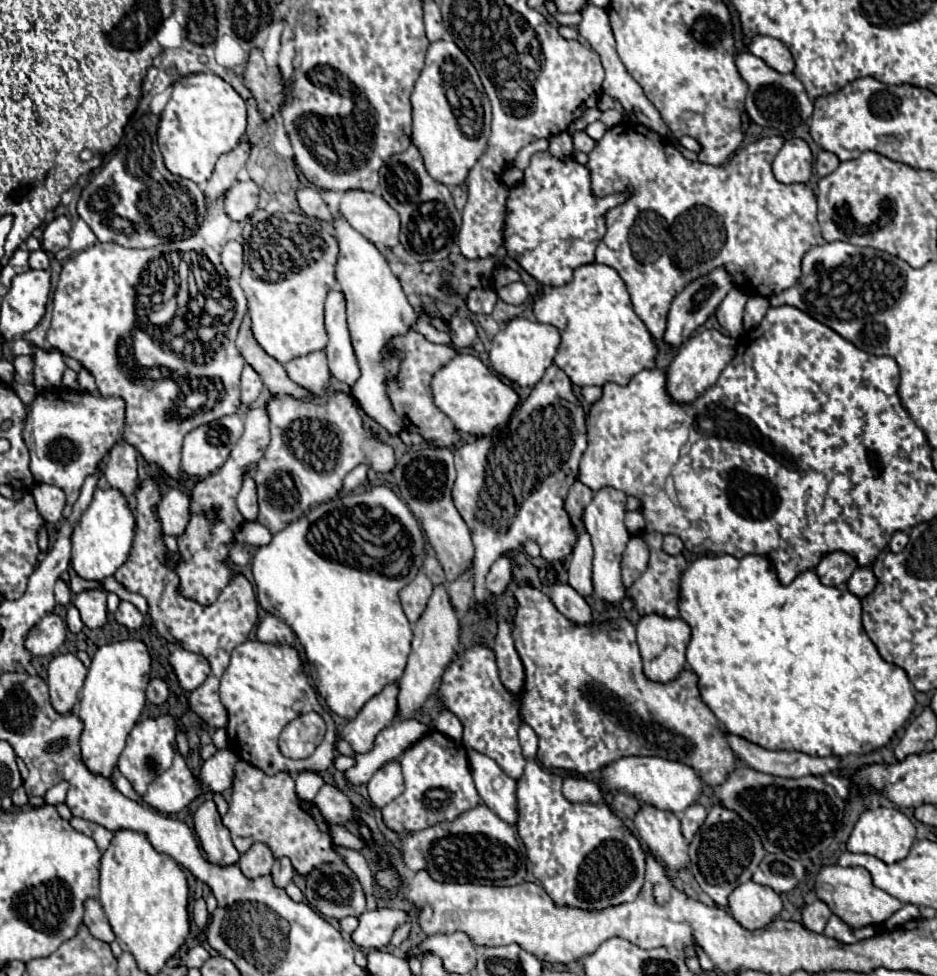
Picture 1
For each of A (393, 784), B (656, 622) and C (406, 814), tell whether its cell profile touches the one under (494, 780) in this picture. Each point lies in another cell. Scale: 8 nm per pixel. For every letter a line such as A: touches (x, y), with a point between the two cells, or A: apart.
A: apart
B: apart
C: touches (472, 776)

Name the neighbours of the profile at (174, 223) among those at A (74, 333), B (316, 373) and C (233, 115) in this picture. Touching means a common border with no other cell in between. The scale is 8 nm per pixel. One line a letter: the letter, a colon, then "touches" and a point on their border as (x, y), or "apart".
A: touches (126, 247)
B: apart
C: touches (164, 162)

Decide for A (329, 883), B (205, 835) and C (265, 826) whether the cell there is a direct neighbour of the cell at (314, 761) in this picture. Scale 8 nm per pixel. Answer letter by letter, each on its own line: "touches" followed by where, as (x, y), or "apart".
A: apart
B: apart
C: touches (262, 769)

